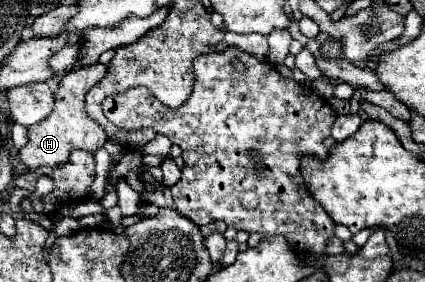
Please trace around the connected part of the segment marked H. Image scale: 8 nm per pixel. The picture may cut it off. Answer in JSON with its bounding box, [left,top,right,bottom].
[18,64,106,170]

